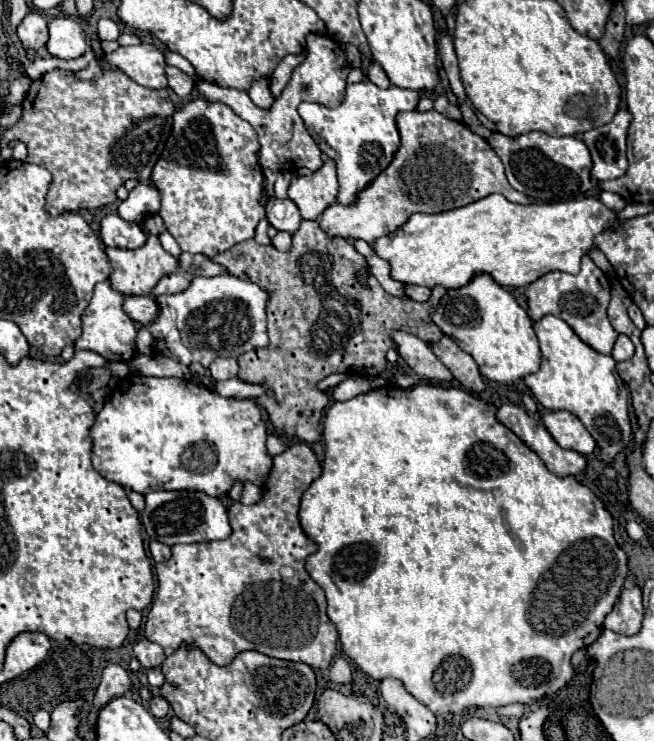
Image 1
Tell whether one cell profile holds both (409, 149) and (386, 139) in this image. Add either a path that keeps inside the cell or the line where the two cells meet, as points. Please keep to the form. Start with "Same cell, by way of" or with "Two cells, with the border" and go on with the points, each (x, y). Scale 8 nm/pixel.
Two cells, with the border (376, 178), (388, 168), (401, 144), (398, 128), (396, 128), (396, 116), (400, 112), (416, 109)

